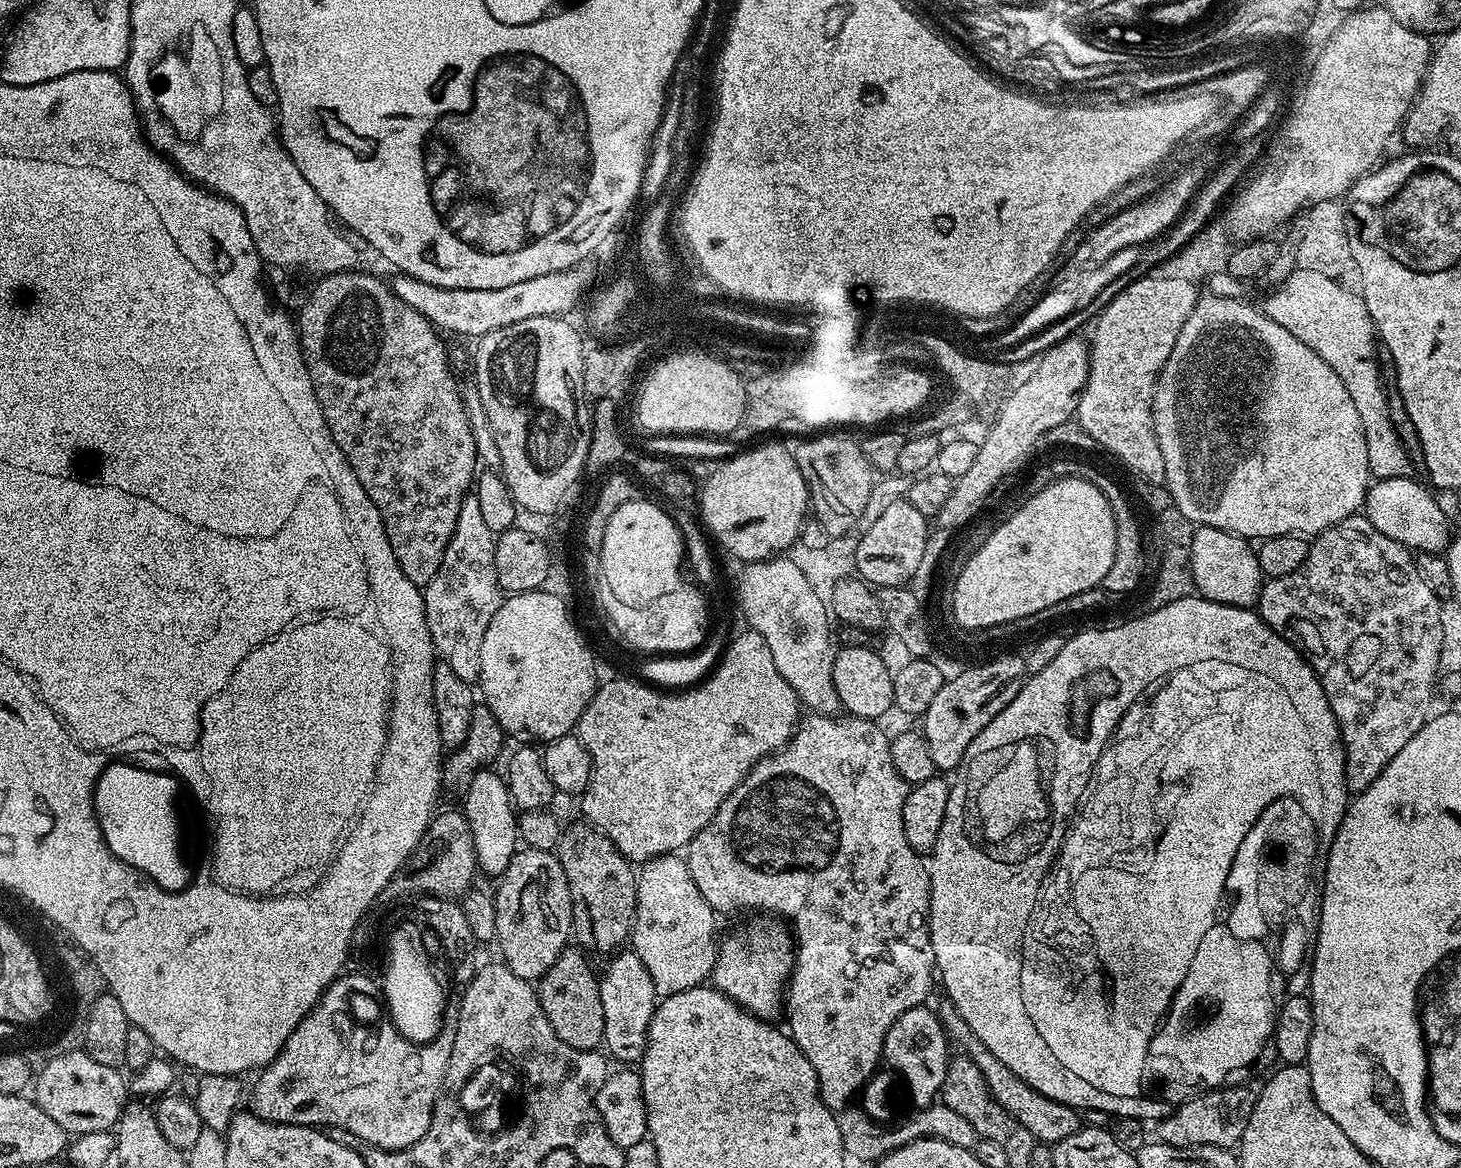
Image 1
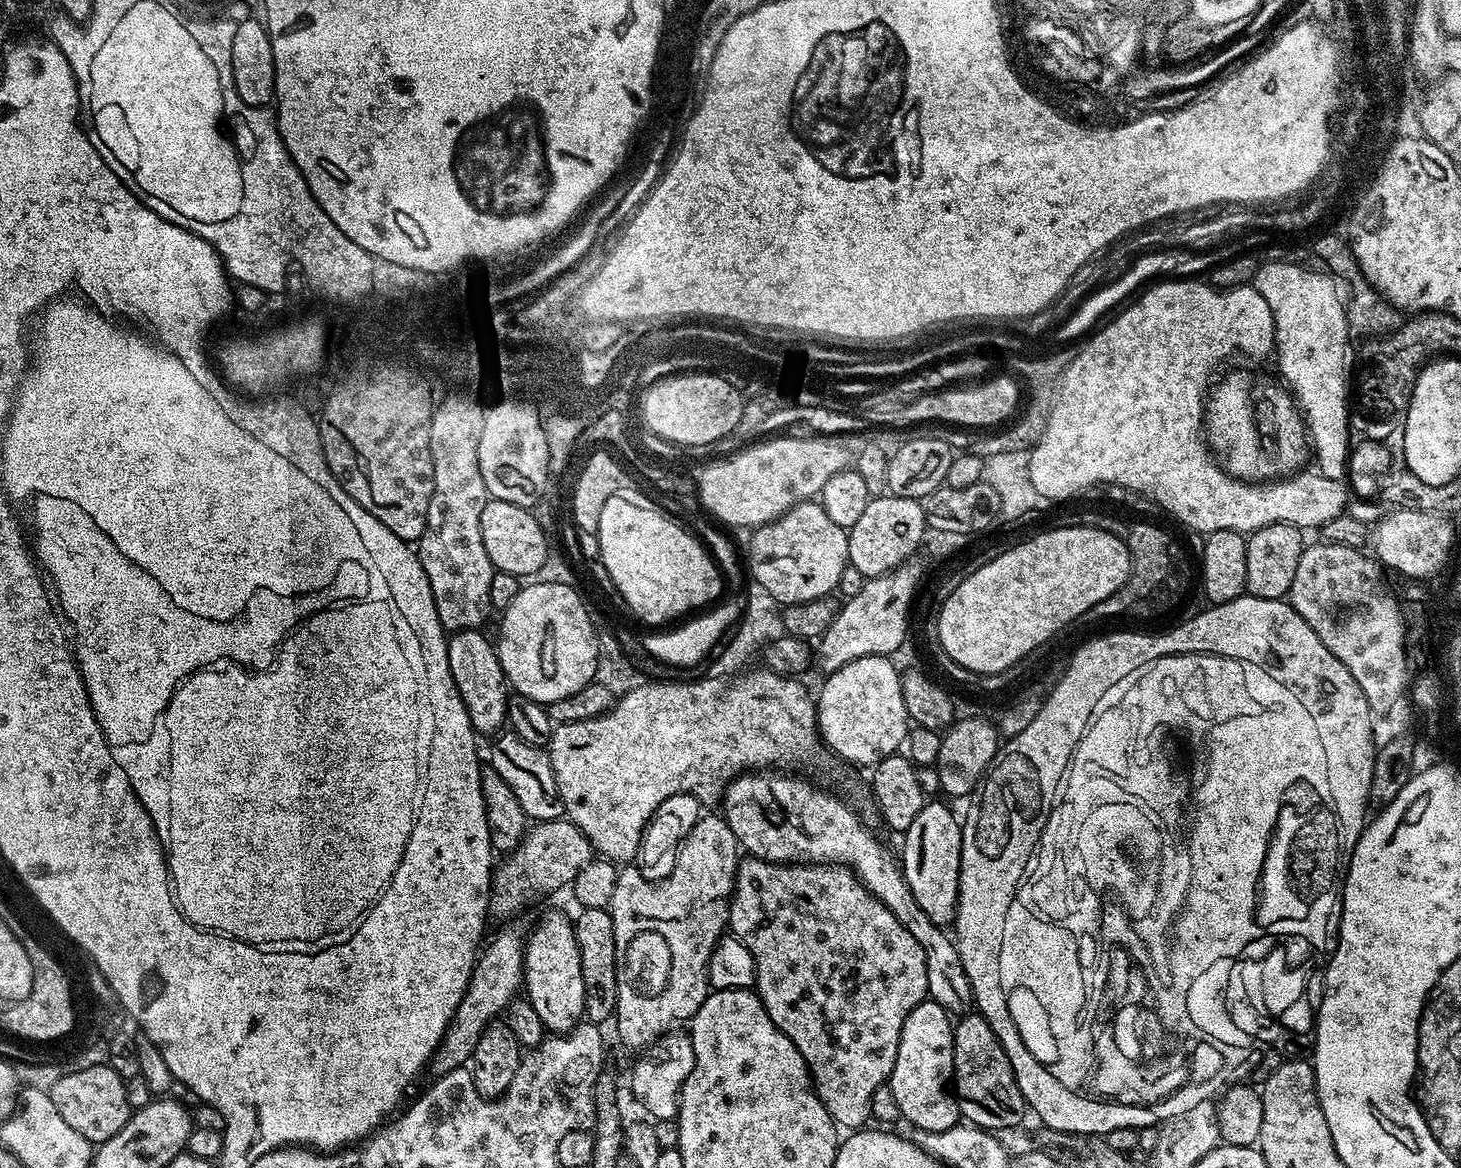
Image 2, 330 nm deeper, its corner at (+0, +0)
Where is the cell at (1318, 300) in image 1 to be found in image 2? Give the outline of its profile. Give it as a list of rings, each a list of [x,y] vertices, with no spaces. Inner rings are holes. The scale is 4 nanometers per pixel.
[[[1272,263],[1260,273],[1262,298],[1274,314],[1276,347],[1274,361],[1284,375],[1283,383],[1292,393],[1308,429],[1314,464],[1331,480],[1344,480],[1348,475],[1350,385],[1354,380],[1354,348],[1350,339],[1347,316],[1342,302],[1336,301],[1333,283],[1323,276],[1300,272]]]

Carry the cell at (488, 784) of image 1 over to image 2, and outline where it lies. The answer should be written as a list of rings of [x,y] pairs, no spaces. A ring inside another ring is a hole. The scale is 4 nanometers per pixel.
[[[467,628],[449,635],[450,674],[454,674],[458,694],[462,694],[462,702],[466,702],[466,714],[470,714],[472,727],[480,734],[496,734],[505,727],[508,719],[510,685],[502,670],[495,643],[491,639],[488,641],[484,634],[475,628]]]

